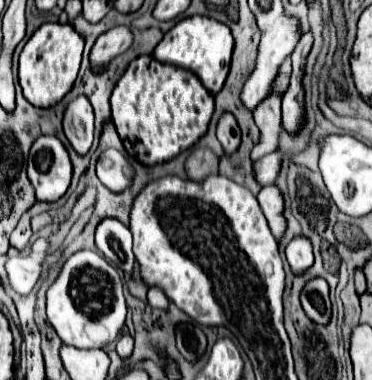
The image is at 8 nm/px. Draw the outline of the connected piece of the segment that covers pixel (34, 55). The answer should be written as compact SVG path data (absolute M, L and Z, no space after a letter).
M47 22L35 30L19 56L19 84L23 96L37 108L55 106L73 86L83 54L83 38L71 24Z

